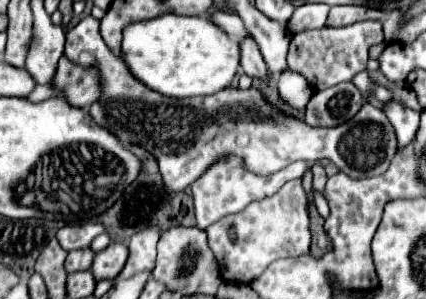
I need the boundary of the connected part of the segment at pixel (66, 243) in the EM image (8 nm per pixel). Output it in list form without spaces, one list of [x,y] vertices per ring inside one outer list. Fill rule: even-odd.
[[[85,223],[85,225],[67,225],[57,231],[57,239],[63,245],[65,251],[73,249],[85,249],[91,245],[91,241],[103,233],[101,223]]]

